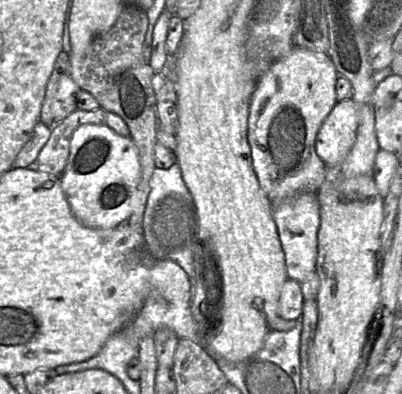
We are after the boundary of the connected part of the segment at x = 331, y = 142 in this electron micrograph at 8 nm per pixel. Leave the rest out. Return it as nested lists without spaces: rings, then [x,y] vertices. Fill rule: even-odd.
[[[354,100],[337,101],[321,124],[315,141],[316,153],[327,167],[335,166],[347,157],[356,141],[358,124]]]

